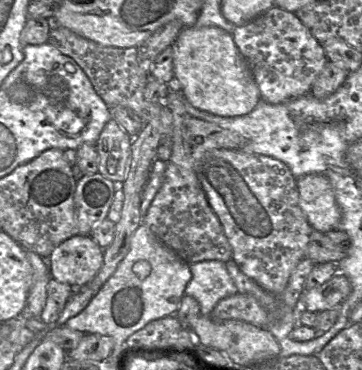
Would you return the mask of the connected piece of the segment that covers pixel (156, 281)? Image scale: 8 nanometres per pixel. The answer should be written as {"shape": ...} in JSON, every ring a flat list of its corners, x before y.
{"shape":[[141,223,132,235,128,253,118,264,115,272,100,288,87,307,70,318,65,326,84,334,107,335,114,339,115,345,125,346,126,339,149,322,168,315,175,315,191,278,190,264,164,244,145,224]]}

